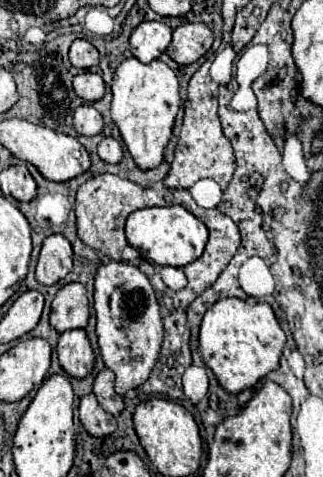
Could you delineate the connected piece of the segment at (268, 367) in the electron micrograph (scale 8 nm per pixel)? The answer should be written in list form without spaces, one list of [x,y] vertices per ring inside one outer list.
[[[237,297],[211,305],[201,321],[199,355],[215,373],[227,393],[241,393],[253,387],[261,377],[279,367],[279,357],[285,347],[285,333],[269,303],[243,301]]]

